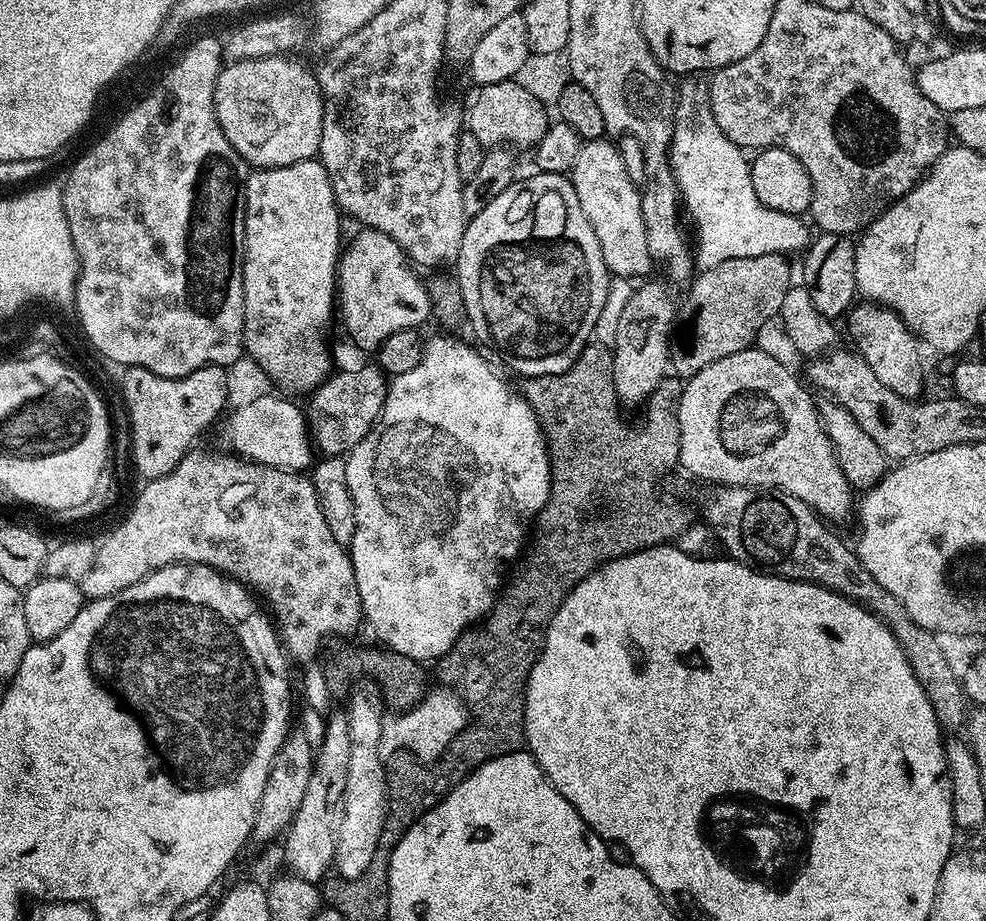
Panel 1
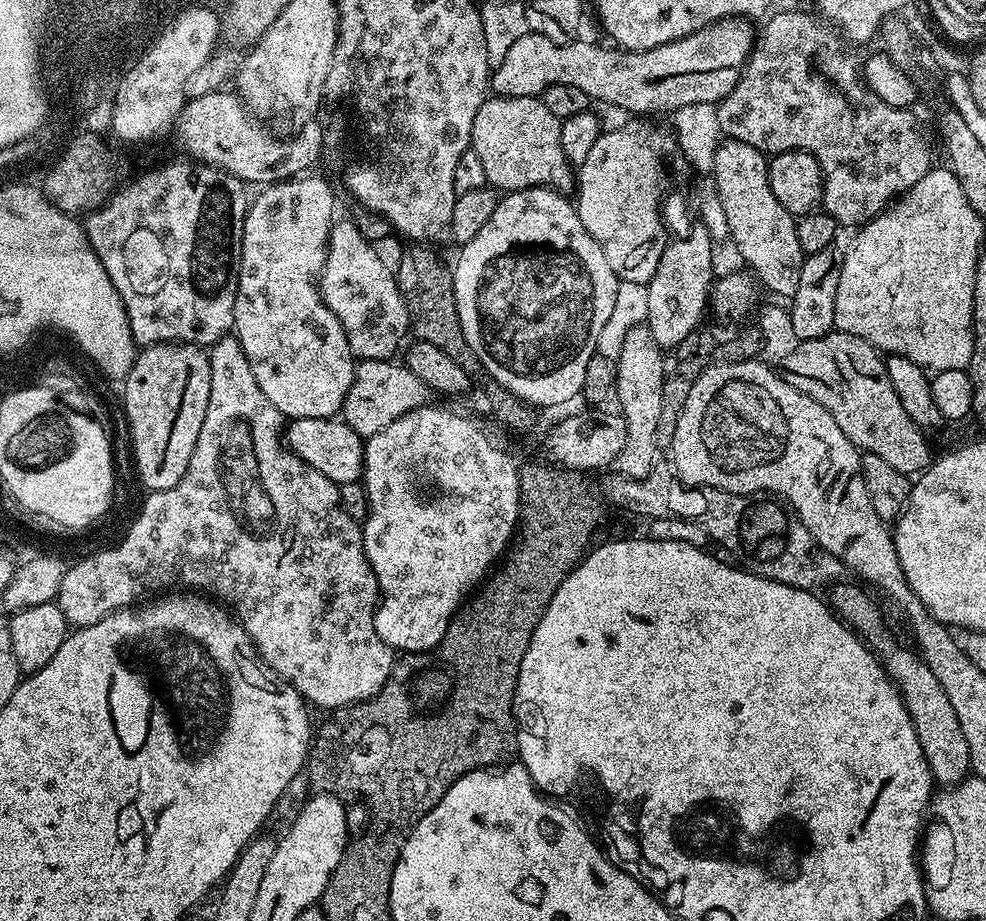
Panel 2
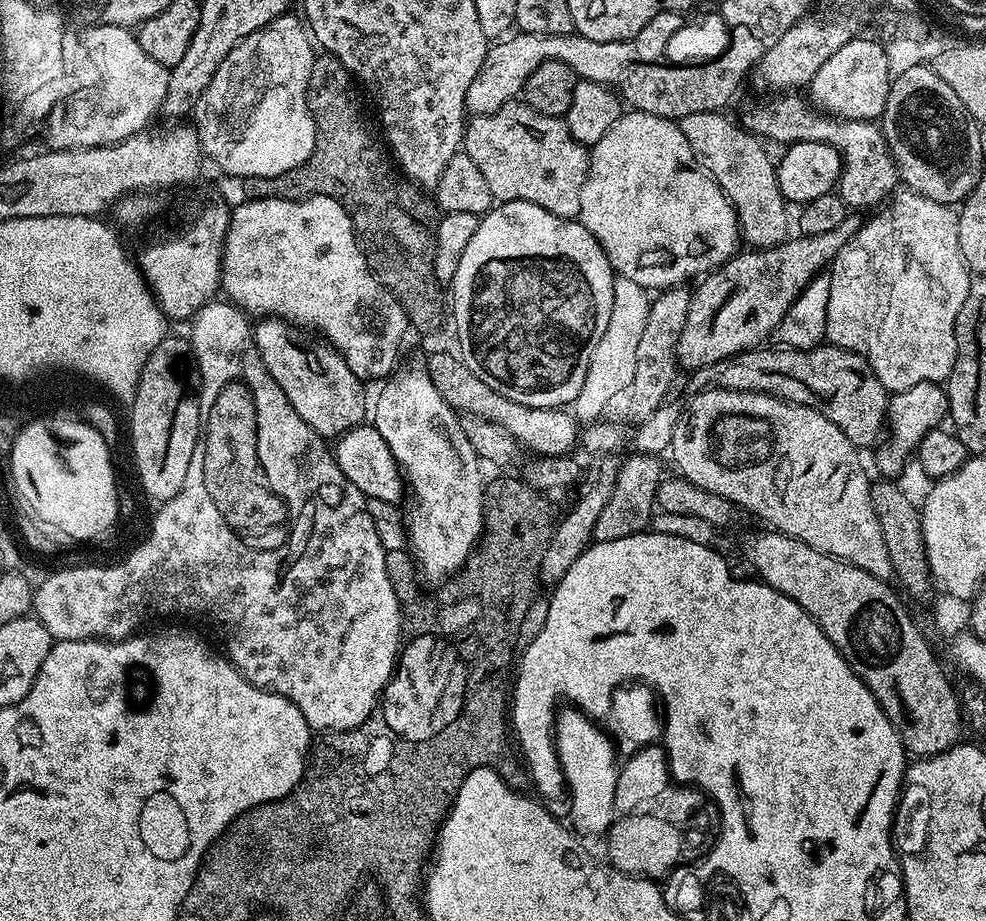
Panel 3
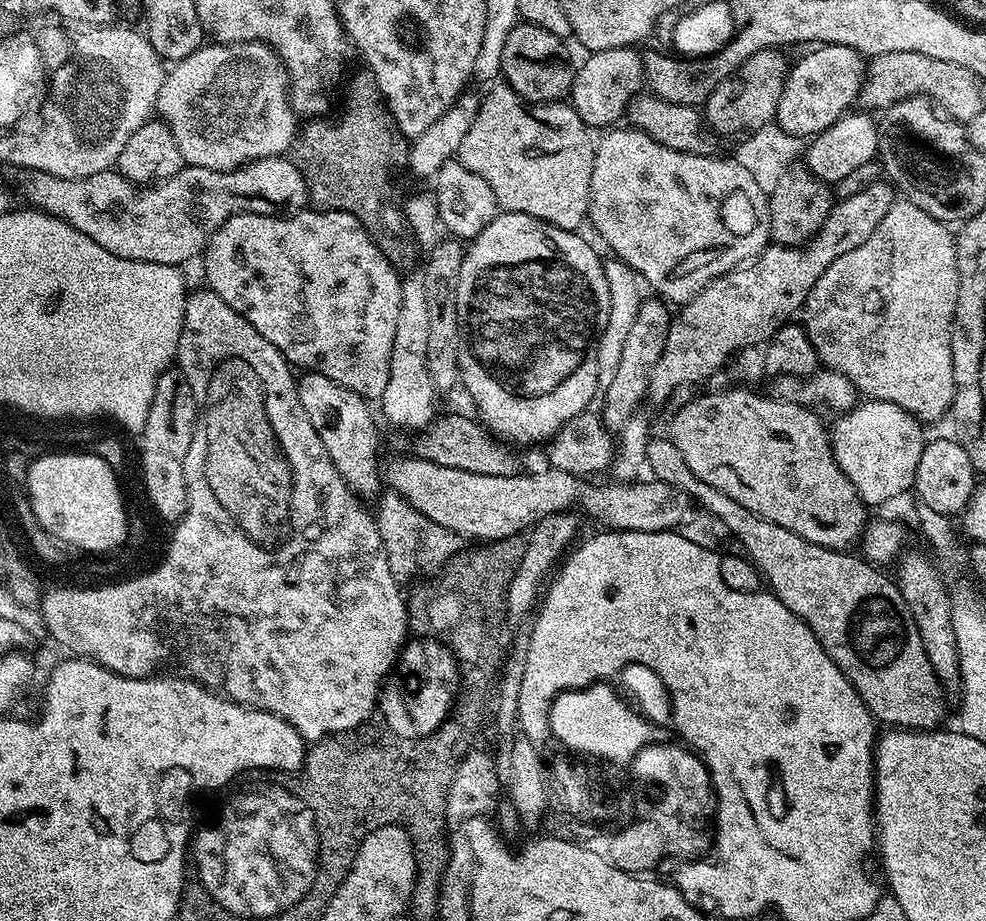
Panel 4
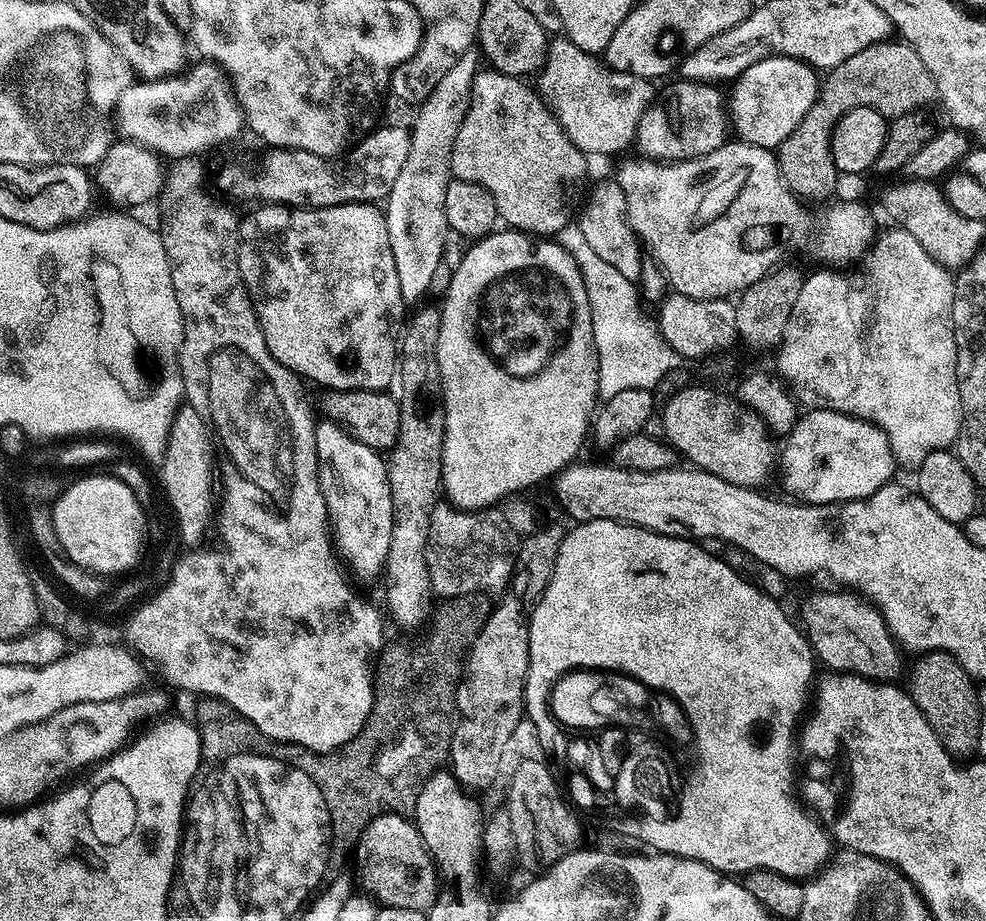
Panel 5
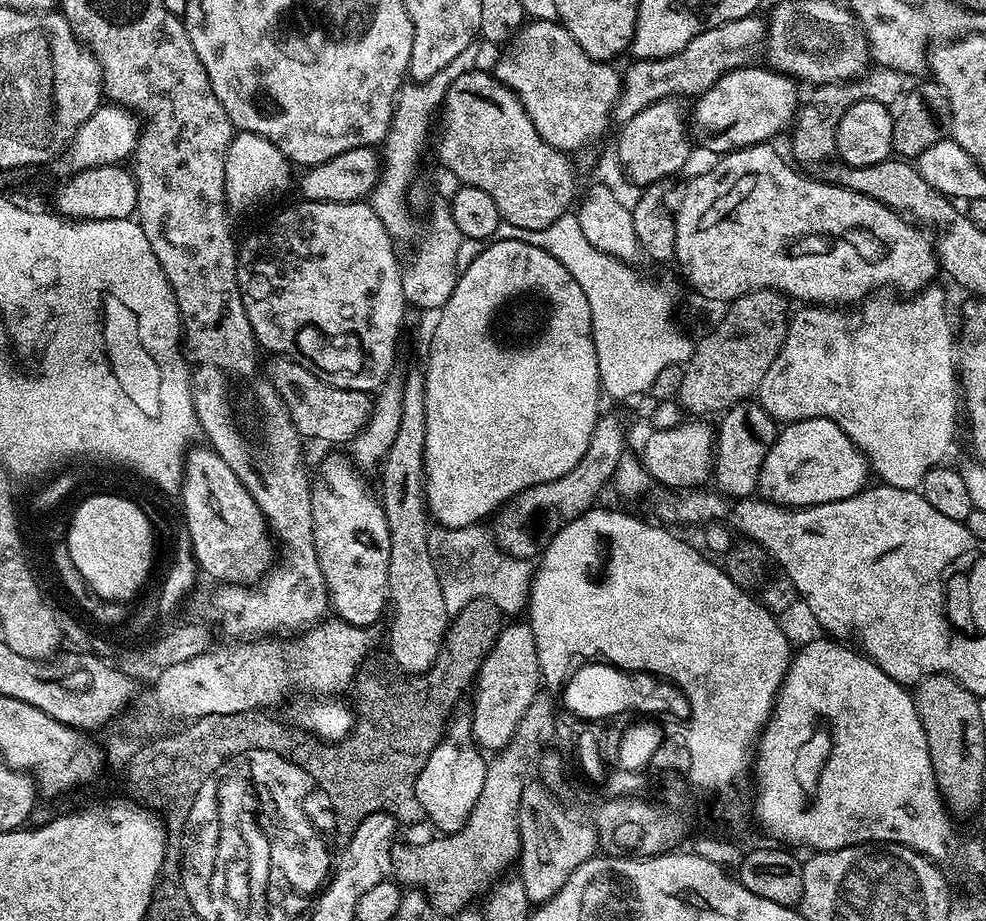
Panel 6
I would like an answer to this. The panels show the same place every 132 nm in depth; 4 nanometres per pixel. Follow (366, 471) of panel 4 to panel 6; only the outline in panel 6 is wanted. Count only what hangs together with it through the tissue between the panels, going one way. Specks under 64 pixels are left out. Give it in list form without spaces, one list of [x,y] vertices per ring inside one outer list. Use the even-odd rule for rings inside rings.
[[[332,450],[328,453],[323,461],[318,465],[316,480],[311,481],[312,486],[312,529],[314,530],[314,542],[316,553],[318,554],[318,566],[322,570],[322,578],[328,587],[328,602],[331,611],[335,613],[339,619],[344,620],[348,624],[353,624],[359,628],[366,628],[375,625],[375,620],[383,614],[384,608],[386,612],[386,605],[389,603],[388,594],[388,580],[387,580],[387,567],[390,566],[390,526],[386,522],[386,514],[384,513],[384,505],[375,495],[372,496],[368,490],[367,484],[364,482],[361,469],[352,462],[347,455],[339,456],[339,451]]]

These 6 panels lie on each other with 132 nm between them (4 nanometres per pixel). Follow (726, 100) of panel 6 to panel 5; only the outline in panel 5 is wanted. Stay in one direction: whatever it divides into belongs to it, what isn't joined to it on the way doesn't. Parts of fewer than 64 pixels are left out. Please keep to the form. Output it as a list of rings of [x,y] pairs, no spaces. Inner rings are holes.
[[[771,56],[762,62],[754,62],[754,66],[736,77],[731,85],[730,118],[735,135],[746,144],[769,150],[779,149],[780,143],[790,138],[794,126],[806,118],[806,110],[814,106],[821,85],[817,69],[805,60]]]

